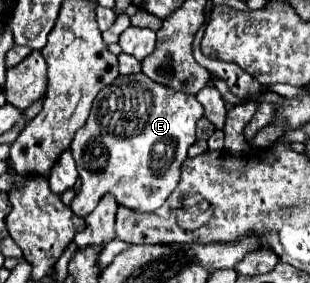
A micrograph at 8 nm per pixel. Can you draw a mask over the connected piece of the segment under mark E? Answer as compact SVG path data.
M144 73L118 75L110 85L106 85L90 111L90 117L82 129L76 131L76 137L70 145L78 173L80 173L80 193L72 201L72 211L80 217L86 217L94 211L102 195L112 193L120 205L126 205L136 211L156 211L170 193L176 189L180 179L180 165L186 159L188 147L196 141L196 123L202 119L204 109L194 95L174 91L162 83L148 79Z

